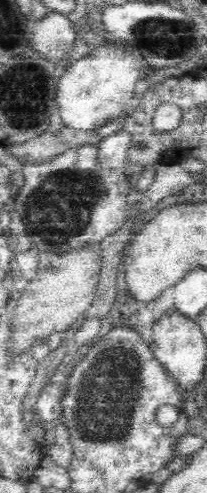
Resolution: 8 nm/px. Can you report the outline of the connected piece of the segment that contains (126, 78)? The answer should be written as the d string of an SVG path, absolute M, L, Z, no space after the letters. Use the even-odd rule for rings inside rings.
M111 43L97 46L92 52L73 60L55 81L54 99L61 124L77 131L97 130L131 109L136 100L133 90L141 75L137 57L133 50L125 52L121 44Z

